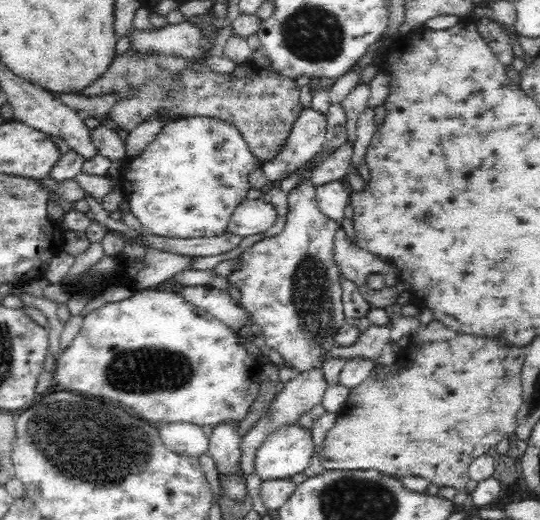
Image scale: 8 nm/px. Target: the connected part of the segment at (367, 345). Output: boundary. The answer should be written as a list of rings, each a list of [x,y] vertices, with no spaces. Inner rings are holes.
[[[371,323],[365,331],[360,333],[353,345],[335,346],[331,351],[328,351],[327,355],[331,358],[346,359],[346,361],[363,358],[375,363],[379,355],[382,355],[383,347],[390,341],[390,331],[390,326],[378,326]]]

